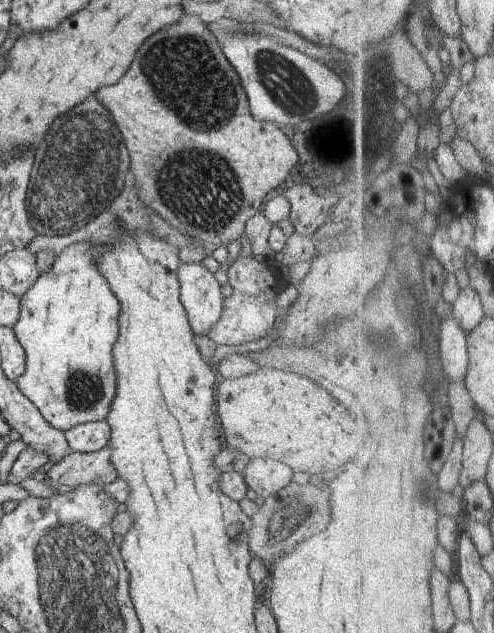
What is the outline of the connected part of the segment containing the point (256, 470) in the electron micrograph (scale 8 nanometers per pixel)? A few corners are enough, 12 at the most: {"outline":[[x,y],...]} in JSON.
{"outline":[[252,459],[245,471],[247,485],[267,498],[293,486],[287,463]]}

